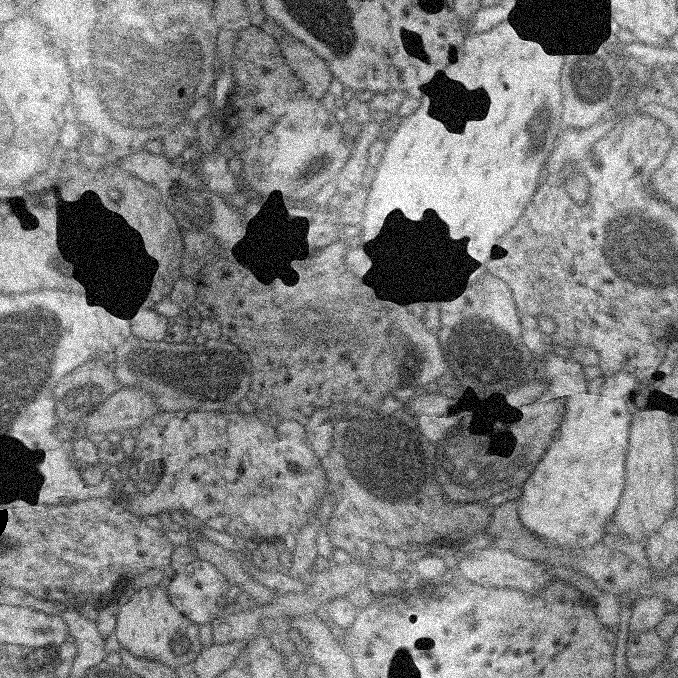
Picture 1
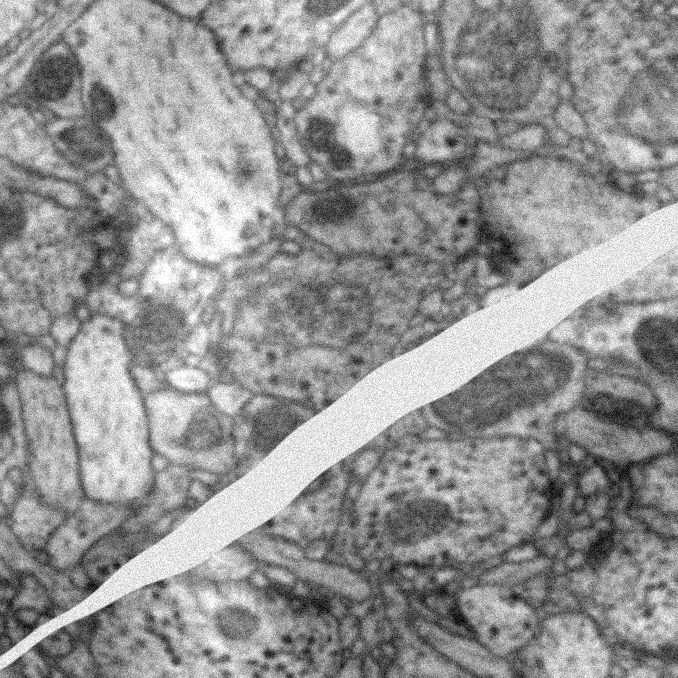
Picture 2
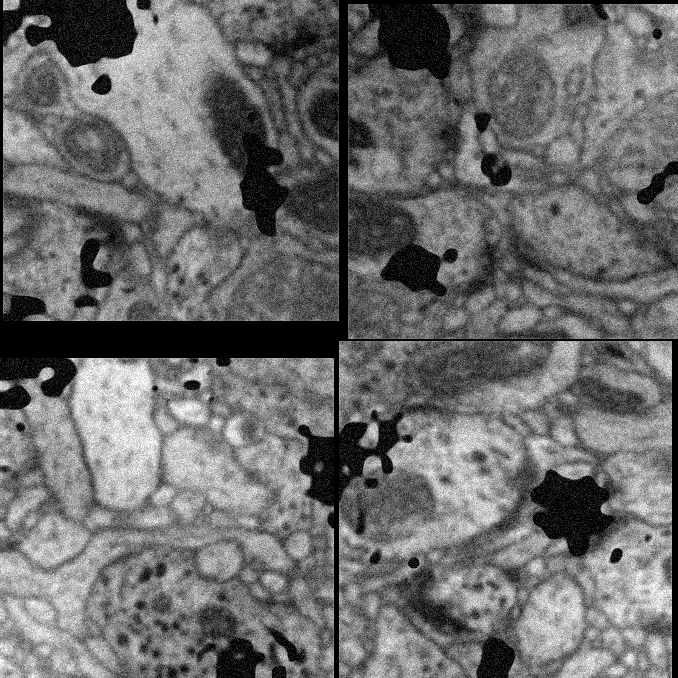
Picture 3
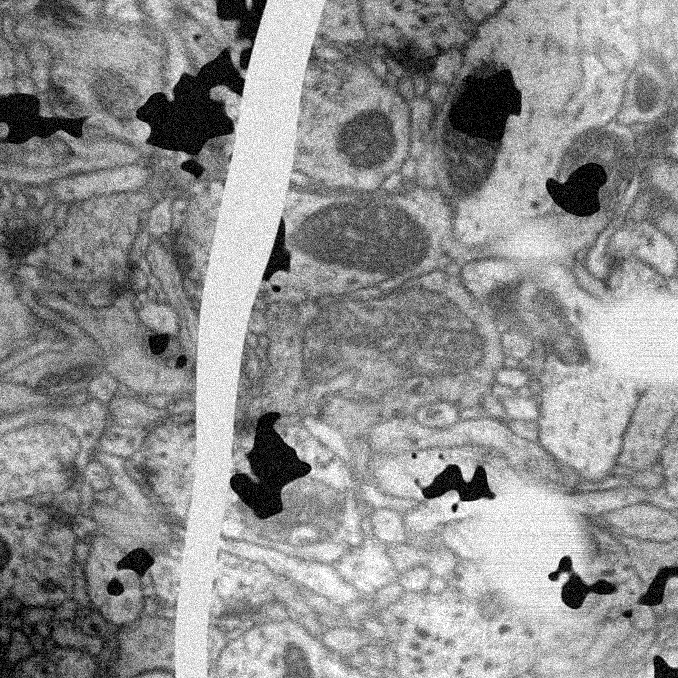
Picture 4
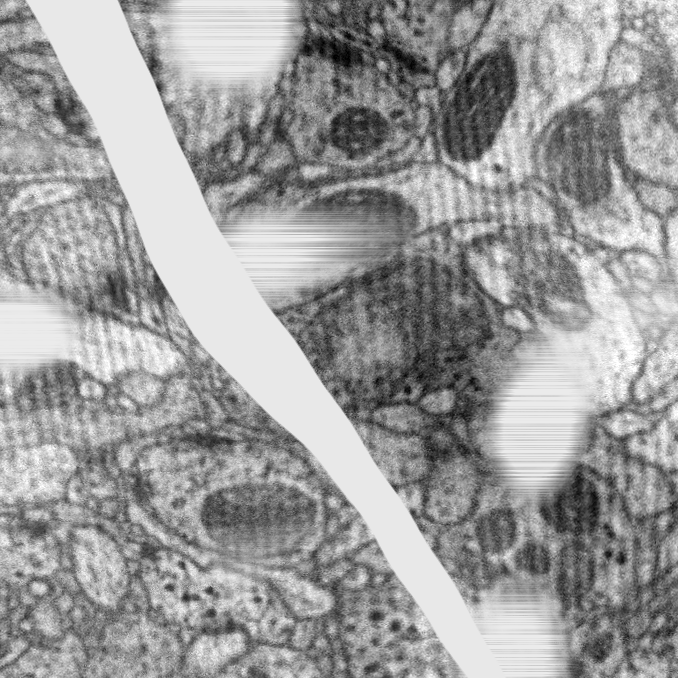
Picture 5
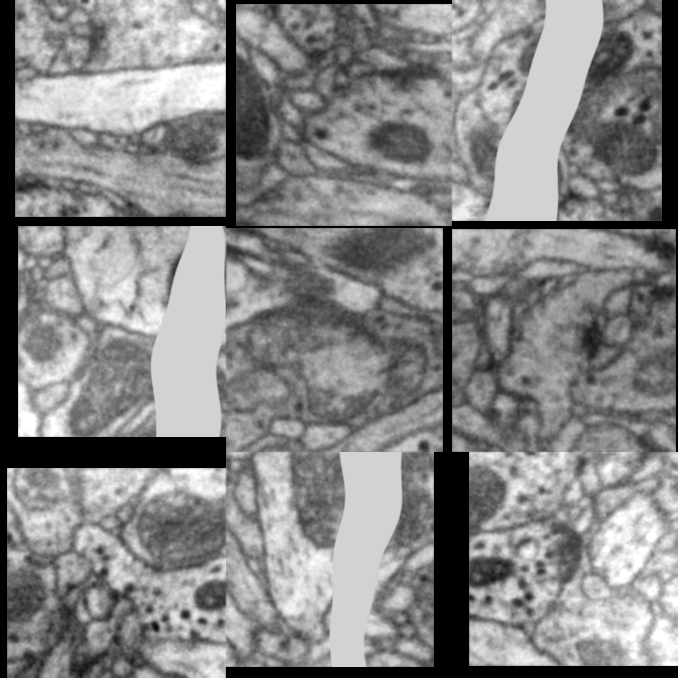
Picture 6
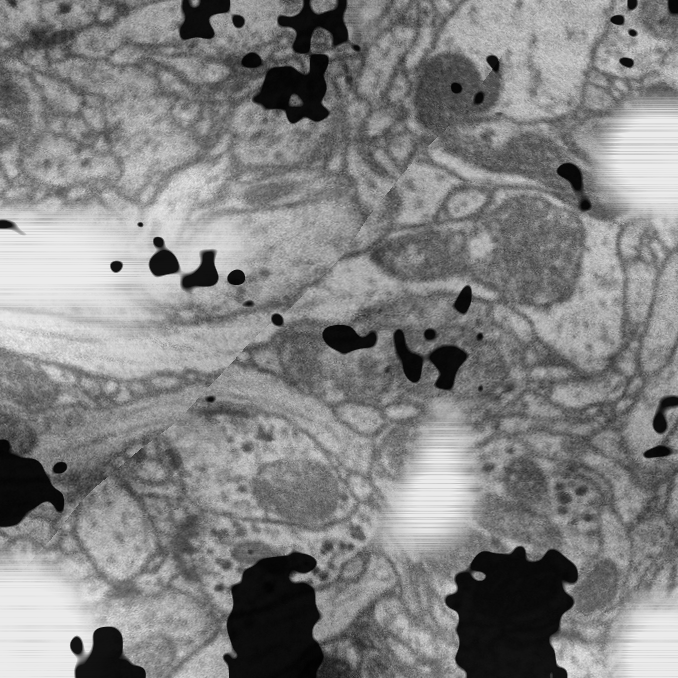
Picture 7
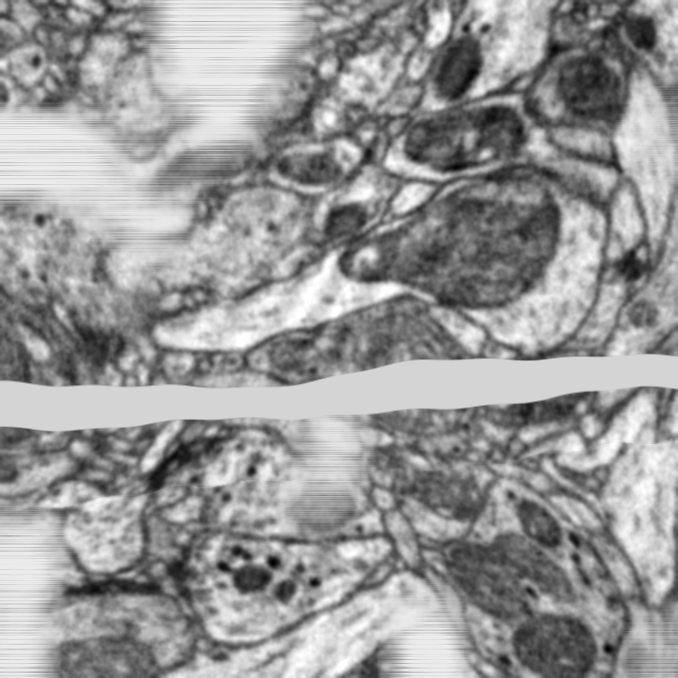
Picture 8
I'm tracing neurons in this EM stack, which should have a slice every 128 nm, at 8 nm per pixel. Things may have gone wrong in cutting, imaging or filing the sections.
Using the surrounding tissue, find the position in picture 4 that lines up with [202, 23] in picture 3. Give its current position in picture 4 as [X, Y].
[488, 40]

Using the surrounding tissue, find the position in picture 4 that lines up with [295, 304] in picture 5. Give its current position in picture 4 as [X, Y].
[306, 304]

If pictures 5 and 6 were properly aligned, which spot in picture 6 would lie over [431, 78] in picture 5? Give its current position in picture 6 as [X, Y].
[291, 82]

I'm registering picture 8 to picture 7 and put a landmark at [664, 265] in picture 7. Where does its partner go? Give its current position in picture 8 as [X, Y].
[638, 292]

